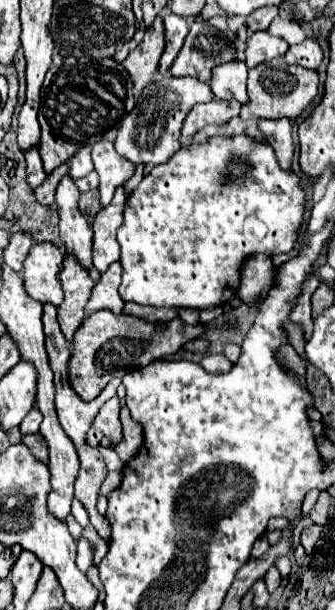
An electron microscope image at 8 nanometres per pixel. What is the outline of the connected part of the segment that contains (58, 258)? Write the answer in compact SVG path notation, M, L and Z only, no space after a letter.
M37 243L31 247L23 263L25 291L39 303L63 303L63 289L59 273L63 267L63 253L53 243Z

